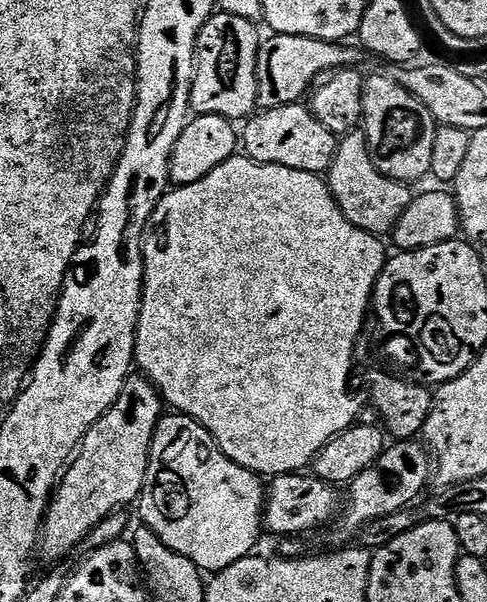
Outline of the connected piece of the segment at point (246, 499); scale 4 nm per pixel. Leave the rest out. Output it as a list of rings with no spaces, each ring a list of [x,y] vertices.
[[[178,412],[164,413],[151,441],[151,455],[143,491],[137,499],[139,514],[166,548],[191,560],[202,572],[214,576],[243,558],[252,557],[259,533],[264,533],[265,482],[260,475],[237,465],[219,451],[214,436],[192,418]]]

